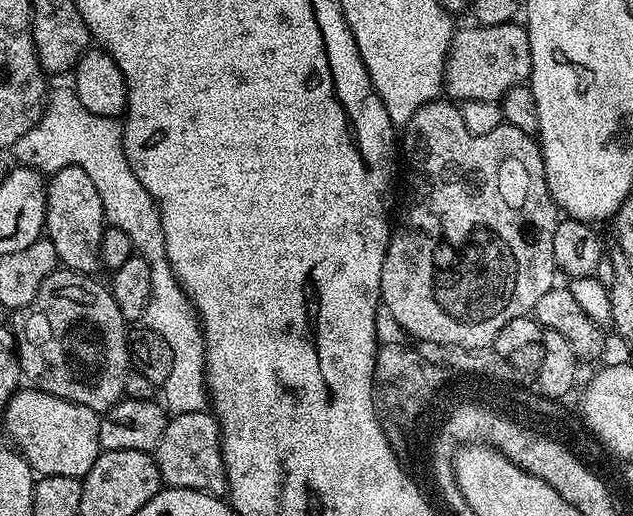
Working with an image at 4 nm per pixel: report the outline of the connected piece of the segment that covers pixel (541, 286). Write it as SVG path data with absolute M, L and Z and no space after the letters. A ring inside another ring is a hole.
M436 99L425 103L413 115L413 119L406 126L405 132L407 137L411 140L411 149L415 153L411 153L407 157L407 206L403 209L403 214L399 217L399 225L397 224L391 231L391 242L387 245L387 254L385 255L385 263L381 267L381 287L379 288L379 295L384 305L390 308L390 313L397 319L400 324L402 332L409 335L419 337L420 342L432 341L437 344L453 344L461 345L465 348L477 349L485 348L487 346L494 346L497 339L497 331L501 331L501 327L505 327L505 323L509 323L509 319L517 319L518 317L526 317L534 310L537 299L541 299L541 295L545 295L545 291L549 291L556 284L555 277L557 278L557 270L555 267L555 260L553 259L553 231L557 231L557 223L561 220L561 210L555 204L553 195L547 186L547 176L545 175L545 163L543 162L543 151L539 147L538 140L532 134L521 131L517 127L509 124L498 125L494 131L489 131L485 135L471 135L469 130L465 127L465 121L461 119L461 111L459 105L452 103L447 99Z

